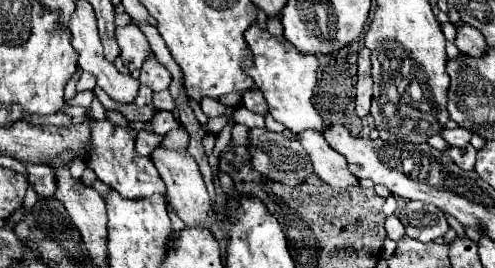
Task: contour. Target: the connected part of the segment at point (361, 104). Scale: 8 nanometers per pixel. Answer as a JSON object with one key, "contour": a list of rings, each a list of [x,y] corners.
{"contour":[[[360,49],[358,53],[358,81],[356,81],[356,115],[360,119],[370,115],[372,99],[372,77],[370,77],[370,49]]]}

